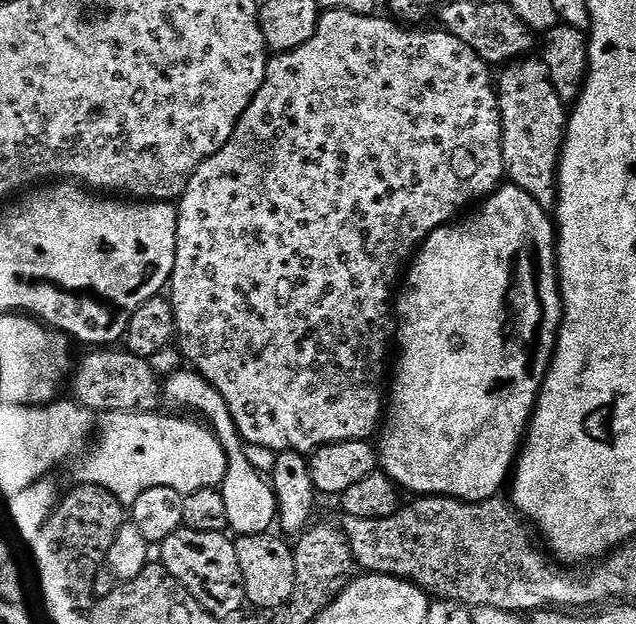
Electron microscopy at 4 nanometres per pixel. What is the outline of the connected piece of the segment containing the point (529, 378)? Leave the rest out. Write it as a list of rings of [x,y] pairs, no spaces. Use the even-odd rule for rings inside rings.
[[[514,184],[500,185],[494,194],[487,195],[480,206],[483,207],[472,218],[464,217],[454,224],[439,226],[423,241],[397,294],[397,365],[393,370],[393,385],[389,390],[389,409],[381,430],[383,443],[378,443],[377,449],[382,473],[388,474],[404,491],[412,490],[412,495],[415,496],[460,498],[462,502],[484,502],[487,498],[496,497],[503,481],[506,478],[508,481],[516,465],[517,455],[524,445],[525,435],[531,424],[531,415],[534,414],[539,394],[543,391],[543,381],[551,369],[553,346],[550,341],[547,343],[547,334],[543,329],[556,325],[556,315],[563,308],[557,269],[557,230],[553,225],[552,215],[543,210],[541,204],[537,204],[537,200],[529,196],[529,192]]]

